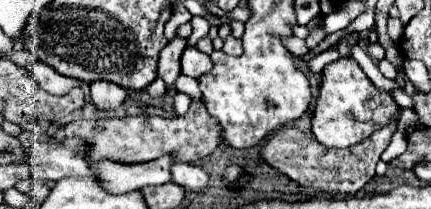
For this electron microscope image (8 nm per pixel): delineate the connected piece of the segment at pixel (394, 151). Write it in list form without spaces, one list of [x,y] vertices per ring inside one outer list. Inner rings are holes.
[[[396,131],[390,141],[390,146],[384,150],[381,155],[381,160],[389,163],[394,158],[404,153],[407,149],[407,138],[405,135]]]

